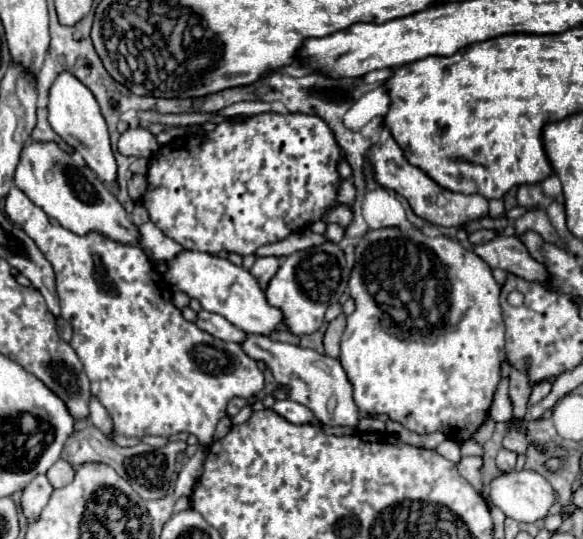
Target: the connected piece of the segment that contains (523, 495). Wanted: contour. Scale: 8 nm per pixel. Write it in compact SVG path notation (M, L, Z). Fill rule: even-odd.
M505 472L491 482L491 502L517 522L543 520L553 504L551 484L537 472Z

